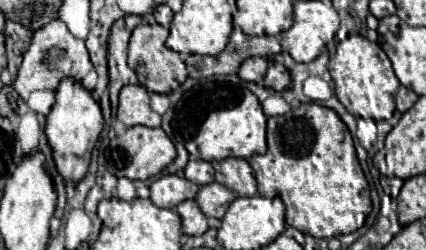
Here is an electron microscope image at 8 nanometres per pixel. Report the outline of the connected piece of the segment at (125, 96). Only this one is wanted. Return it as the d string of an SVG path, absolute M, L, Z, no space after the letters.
M125 86L119 94L119 108L117 108L117 120L121 120L127 128L131 126L161 126L161 116L151 110L149 106L151 98L149 92L141 86Z

